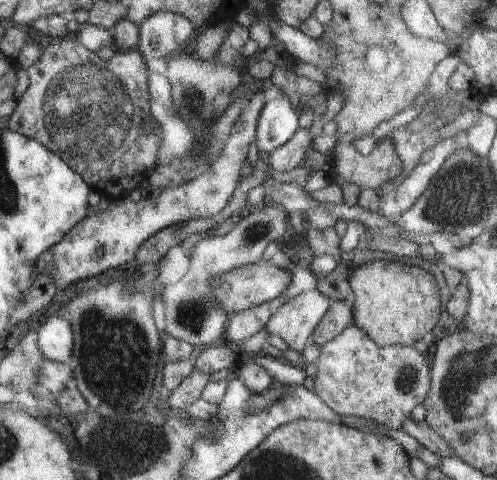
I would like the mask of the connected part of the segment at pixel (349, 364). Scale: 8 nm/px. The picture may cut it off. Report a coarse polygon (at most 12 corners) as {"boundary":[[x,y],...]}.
{"boundary":[[349,324],[311,390],[340,416],[399,430],[427,394],[413,346]]}

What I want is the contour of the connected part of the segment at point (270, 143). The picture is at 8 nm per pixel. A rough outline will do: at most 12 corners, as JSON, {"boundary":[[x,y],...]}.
{"boundary":[[281,92],[259,112],[254,141],[269,154],[299,128],[298,106]]}

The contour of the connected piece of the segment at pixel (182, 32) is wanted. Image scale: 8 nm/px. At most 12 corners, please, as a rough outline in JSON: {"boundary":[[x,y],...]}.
{"boundary":[[159,11],[138,24],[136,49],[163,58],[195,33],[187,18]]}

